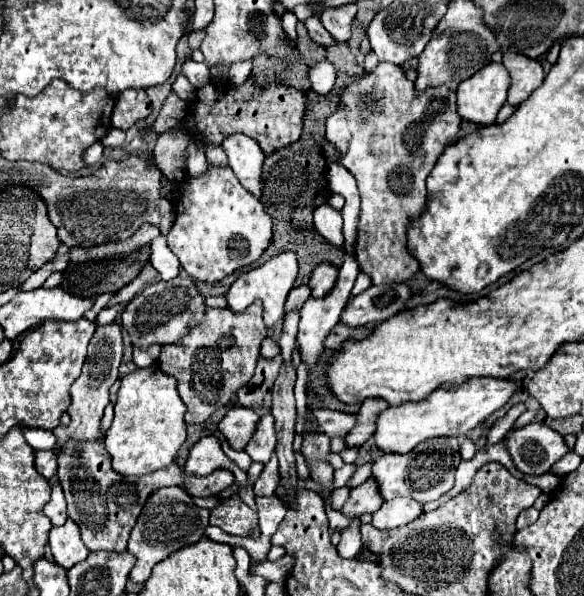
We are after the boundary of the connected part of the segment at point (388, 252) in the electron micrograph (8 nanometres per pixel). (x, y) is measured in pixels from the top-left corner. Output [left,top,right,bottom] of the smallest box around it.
[327,62,461,284]

